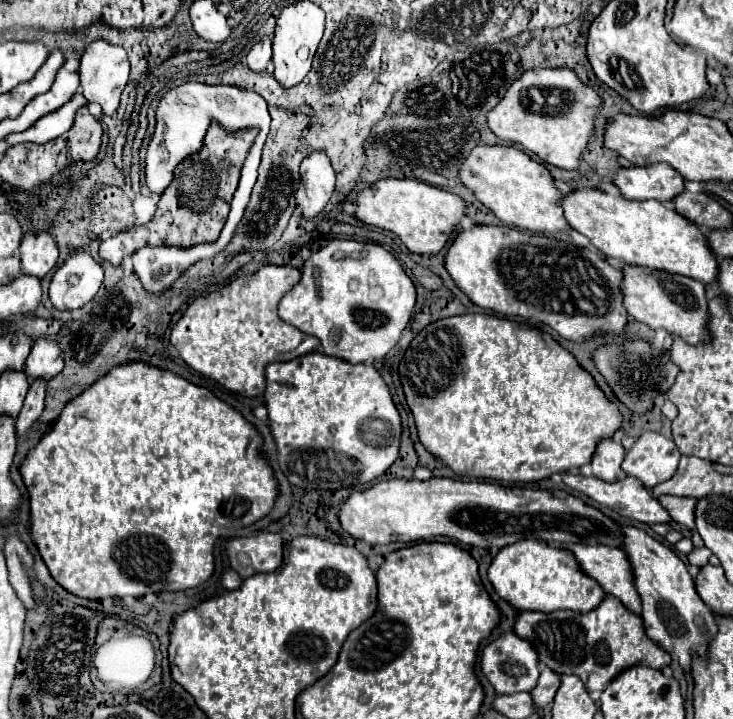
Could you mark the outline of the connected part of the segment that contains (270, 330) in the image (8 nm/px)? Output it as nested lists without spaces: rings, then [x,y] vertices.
[[[263,266],[259,272],[247,278],[237,278],[223,290],[211,292],[207,298],[199,296],[187,312],[181,316],[181,320],[171,330],[171,344],[179,350],[181,358],[197,372],[201,372],[207,378],[217,380],[227,390],[239,392],[243,396],[263,396],[265,388],[265,376],[263,370],[271,362],[289,362],[303,354],[315,352],[319,348],[319,340],[315,336],[307,336],[299,332],[295,326],[285,324],[279,320],[277,306],[279,300],[301,280],[301,270],[293,266]]]

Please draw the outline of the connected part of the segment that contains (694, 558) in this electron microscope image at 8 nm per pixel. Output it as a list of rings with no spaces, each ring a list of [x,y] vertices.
[[[695,548],[691,554],[689,554],[689,564],[693,566],[705,566],[711,558],[711,550],[709,548]]]

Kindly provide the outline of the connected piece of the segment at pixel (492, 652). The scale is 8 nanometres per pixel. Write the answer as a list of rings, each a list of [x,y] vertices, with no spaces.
[[[503,634],[491,644],[487,644],[481,652],[481,670],[489,678],[489,682],[495,686],[497,694],[515,694],[515,692],[531,692],[539,680],[539,656],[527,644],[527,640],[515,636],[515,634]]]

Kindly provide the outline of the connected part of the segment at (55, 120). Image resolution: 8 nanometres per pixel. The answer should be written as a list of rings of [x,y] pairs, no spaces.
[[[77,92],[67,104],[63,104],[59,110],[49,112],[47,116],[39,118],[31,128],[27,128],[25,132],[17,132],[17,134],[9,134],[7,142],[9,144],[19,144],[19,142],[35,142],[35,144],[45,144],[49,140],[55,140],[59,136],[63,136],[75,118],[75,112],[85,106],[87,100],[83,98],[81,92]]]

